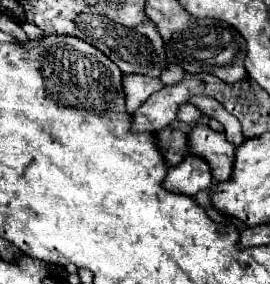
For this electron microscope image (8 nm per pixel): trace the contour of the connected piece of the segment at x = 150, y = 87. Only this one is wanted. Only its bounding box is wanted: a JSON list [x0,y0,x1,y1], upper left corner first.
[122,75,162,115]

